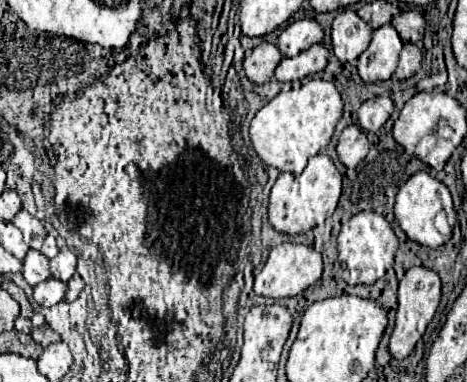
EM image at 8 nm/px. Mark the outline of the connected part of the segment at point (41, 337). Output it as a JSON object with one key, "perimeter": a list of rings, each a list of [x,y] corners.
{"perimeter":[[[45,323],[43,327],[37,327],[37,329],[31,333],[31,337],[33,337],[39,345],[43,345],[43,347],[47,347],[47,345],[59,341],[59,335],[57,335],[47,323]]]}

